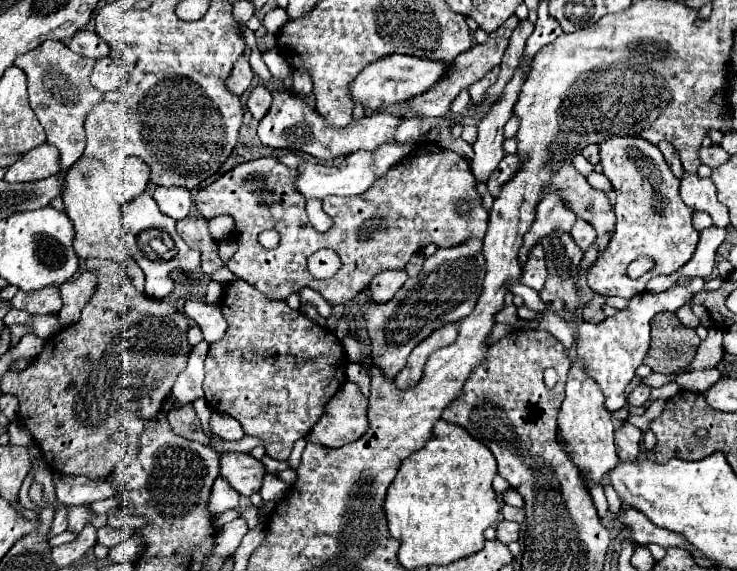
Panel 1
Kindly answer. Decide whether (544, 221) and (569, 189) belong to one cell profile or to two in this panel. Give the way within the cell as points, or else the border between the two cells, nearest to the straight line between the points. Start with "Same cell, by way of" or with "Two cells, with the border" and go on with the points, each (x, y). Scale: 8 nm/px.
Two cells, with the border (539, 200), (542, 200), (549, 193), (557, 193), (561, 202), (564, 202), (564, 205), (569, 210), (578, 214)

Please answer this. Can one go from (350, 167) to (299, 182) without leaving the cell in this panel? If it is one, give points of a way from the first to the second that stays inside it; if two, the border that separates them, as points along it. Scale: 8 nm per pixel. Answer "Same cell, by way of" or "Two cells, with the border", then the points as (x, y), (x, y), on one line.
Same cell, by way of (321, 182)

